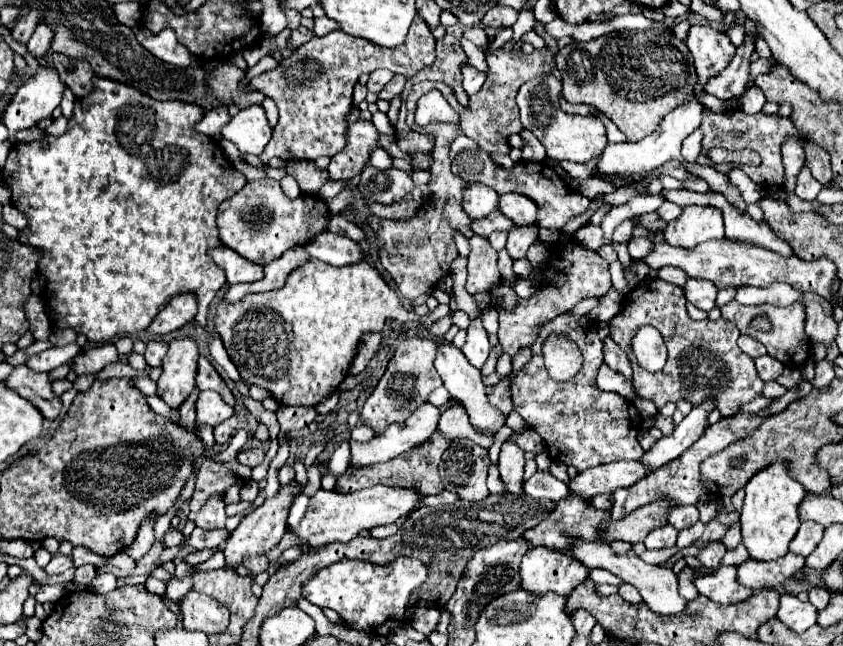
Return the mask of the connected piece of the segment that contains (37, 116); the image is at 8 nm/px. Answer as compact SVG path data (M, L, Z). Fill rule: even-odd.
M40 69L34 77L30 77L16 91L16 95L12 97L12 103L6 107L6 113L4 113L4 125L8 127L8 139L6 141L14 143L14 133L16 131L34 127L38 121L50 117L52 111L60 105L62 93L64 93L64 83L62 83L62 79L58 77L58 73L54 69Z

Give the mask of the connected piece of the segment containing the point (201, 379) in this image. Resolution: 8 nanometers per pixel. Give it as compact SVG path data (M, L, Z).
M200 357L200 359L198 359L196 387L198 387L200 391L212 389L212 391L220 393L220 397L222 397L228 405L234 405L234 395L232 395L232 391L226 387L226 383L222 381L222 377L216 373L216 369L212 367L212 363L210 363L206 357Z

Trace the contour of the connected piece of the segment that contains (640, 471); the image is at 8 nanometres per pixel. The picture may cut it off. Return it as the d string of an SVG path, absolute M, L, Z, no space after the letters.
M640 461L608 463L578 473L570 479L568 489L570 495L590 499L600 493L614 493L618 487L630 487L632 483L640 481L644 473L648 473L648 469Z

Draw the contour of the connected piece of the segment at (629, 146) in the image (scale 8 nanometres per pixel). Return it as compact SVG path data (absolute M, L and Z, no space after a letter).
M688 99L684 105L676 107L674 111L670 111L662 123L656 127L656 131L652 135L648 135L646 139L638 141L638 143L620 143L620 145L608 145L602 153L602 159L598 163L600 171L606 175L624 175L624 177L632 177L636 173L644 173L644 171L652 171L660 165L664 165L670 159L680 159L680 145L682 141L700 127L702 121L702 105L698 103L698 99Z

